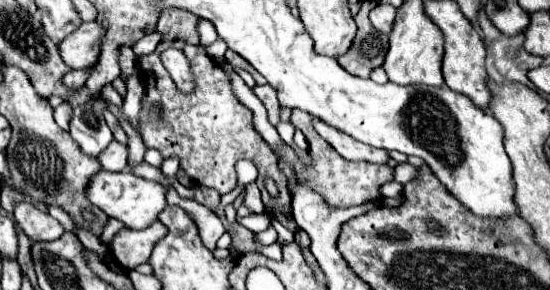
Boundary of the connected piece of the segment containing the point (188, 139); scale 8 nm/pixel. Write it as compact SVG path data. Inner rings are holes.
M184 40L160 42L152 54L138 58L138 70L144 82L144 96L142 96L138 128L148 148L158 150L164 158L178 156L180 166L184 168L188 178L192 178L192 182L210 186L218 190L218 194L228 194L236 188L234 164L242 158L248 158L258 166L256 184L260 188L263 203L266 206L280 204L284 212L288 212L286 176L282 176L282 170L278 168L278 160L274 152L270 152L270 146L254 130L250 110L234 96L230 88L230 76L220 68L220 64L216 64L206 54L206 50L200 44L192 46L192 44L186 44ZM168 46L180 48L192 62L192 70L196 76L196 90L192 94L180 92L160 62L160 54ZM266 178L272 178L276 182L278 186L276 198L272 198L266 192L266 186L264 186Z

